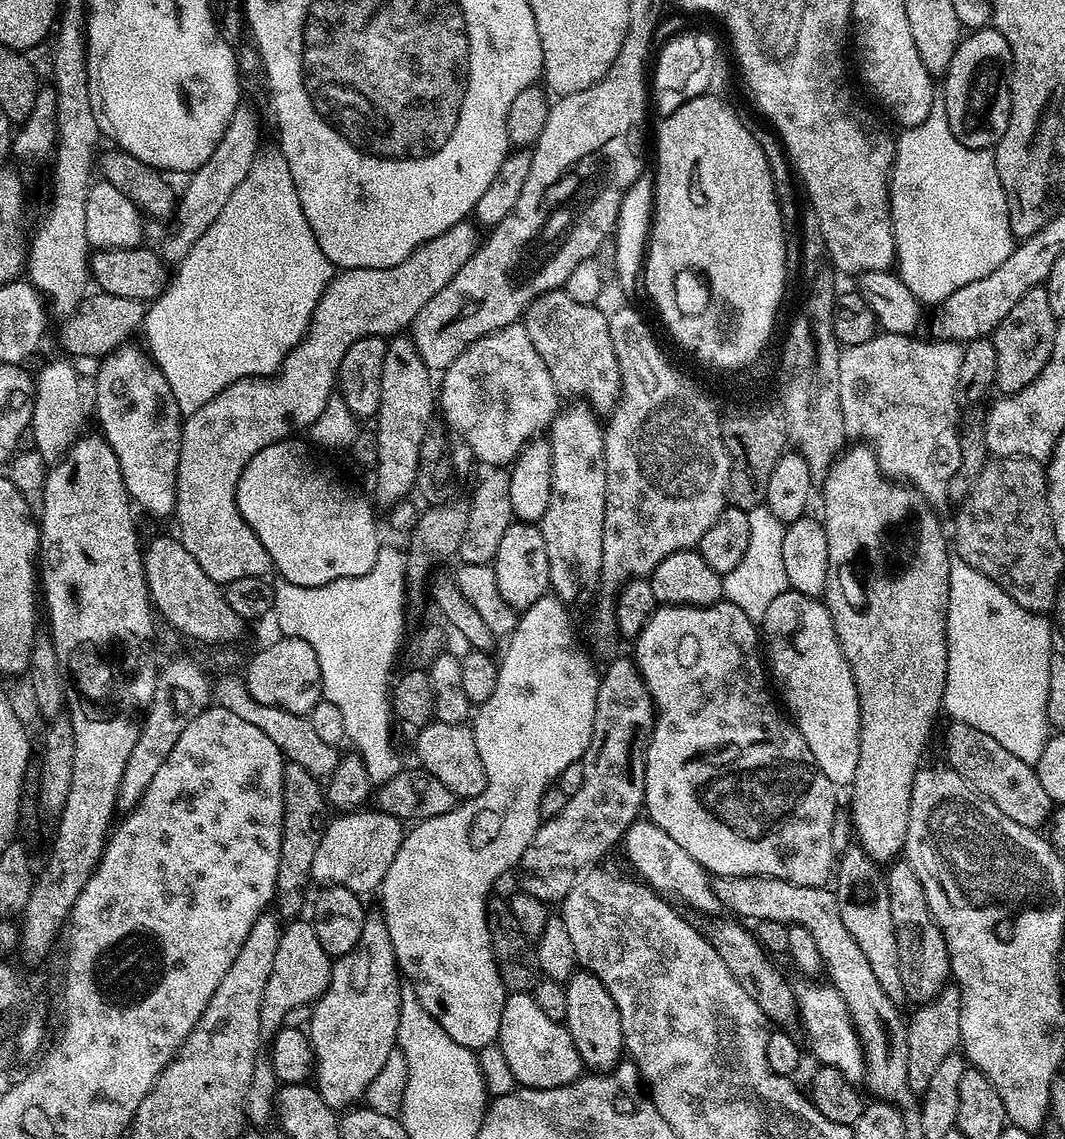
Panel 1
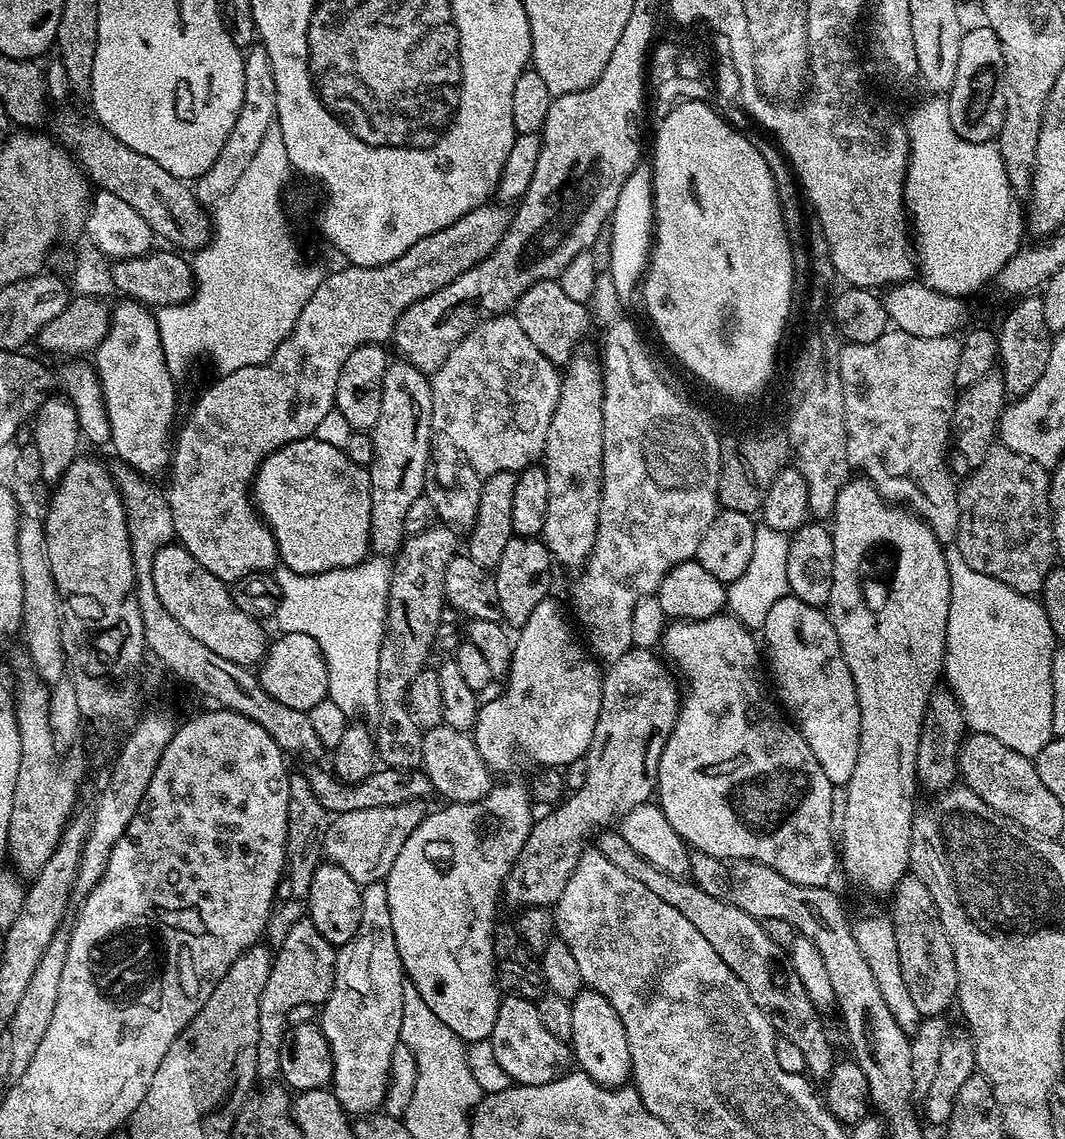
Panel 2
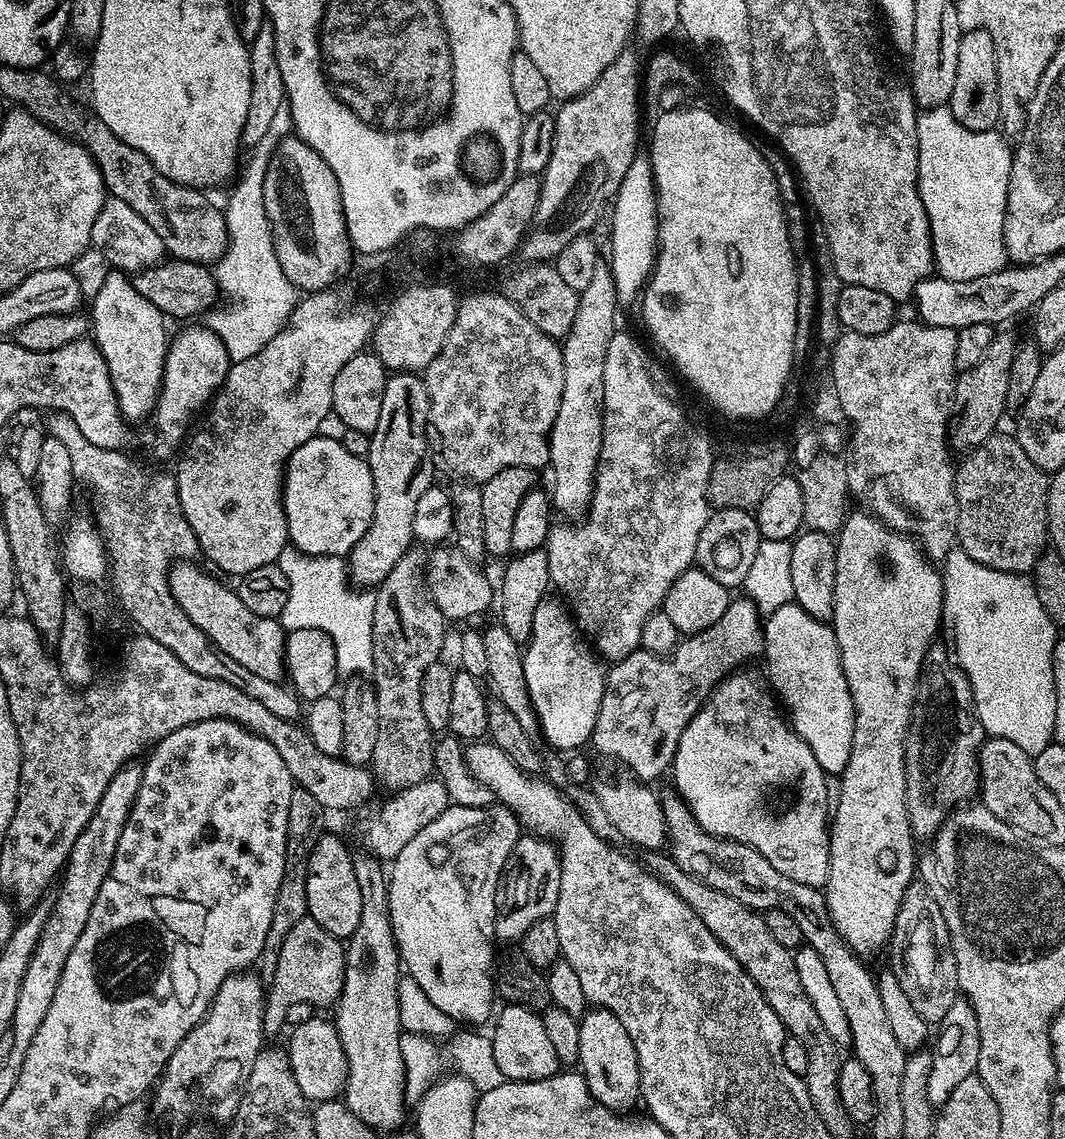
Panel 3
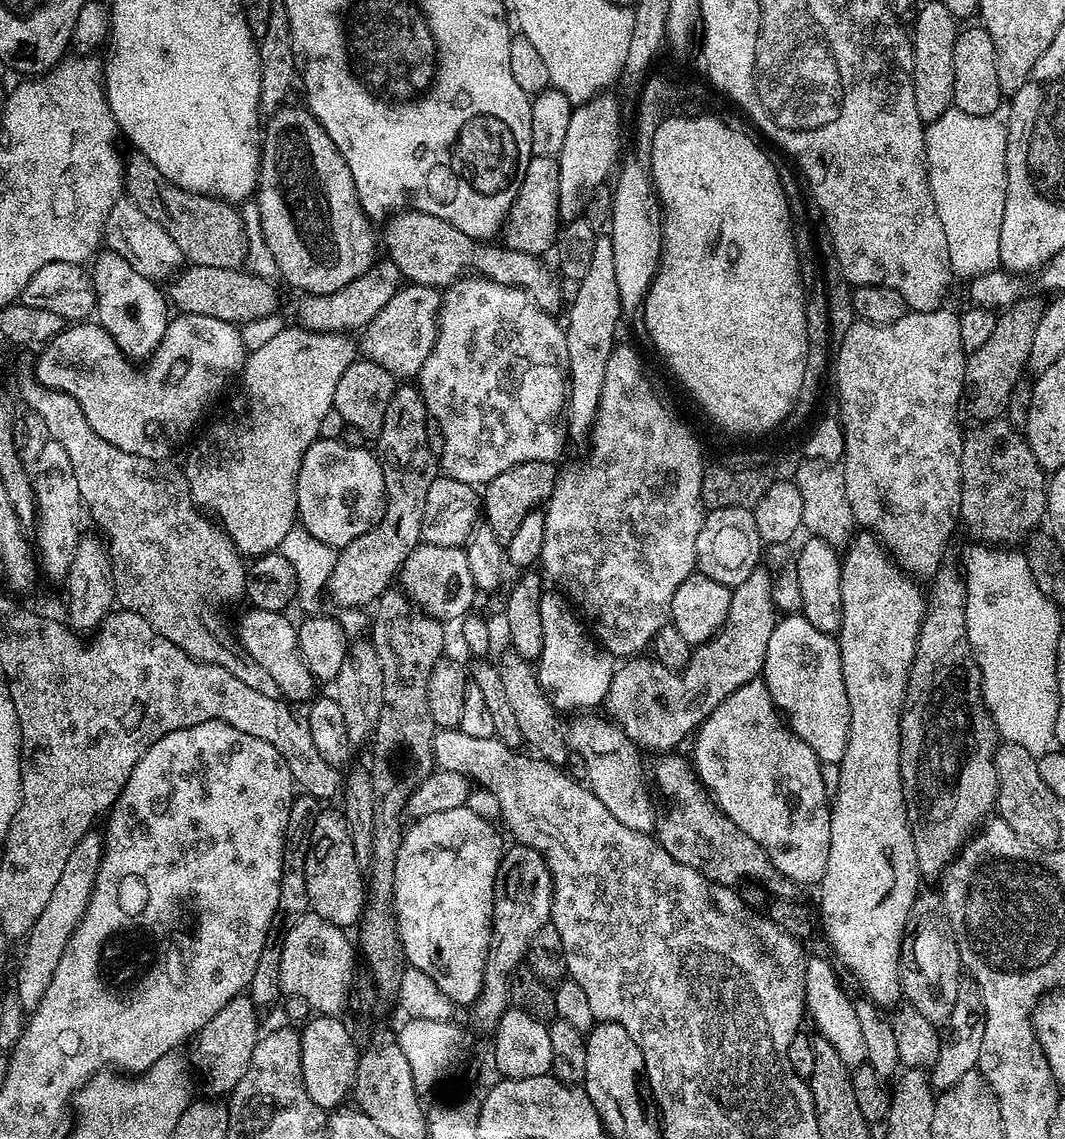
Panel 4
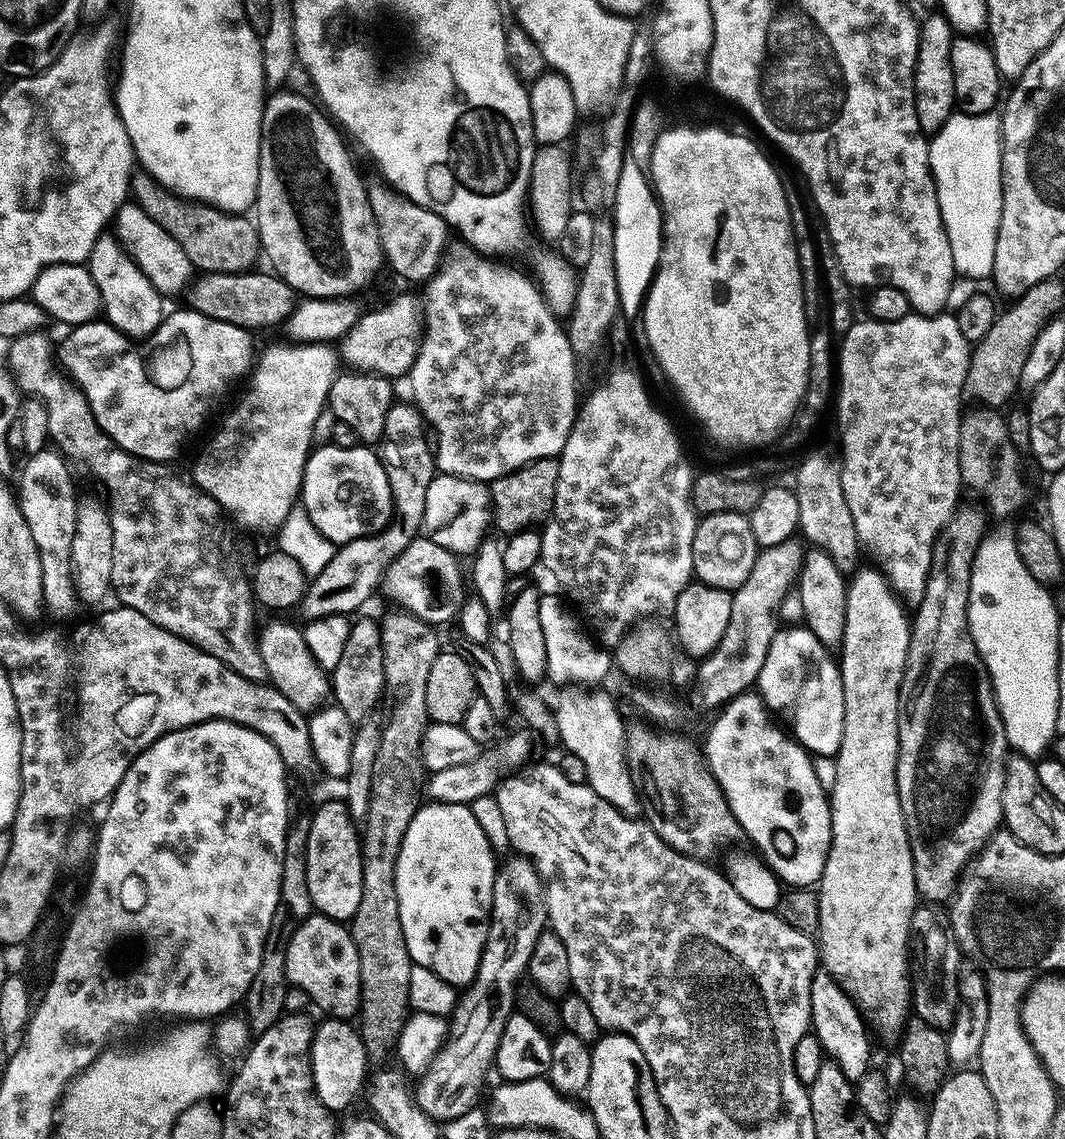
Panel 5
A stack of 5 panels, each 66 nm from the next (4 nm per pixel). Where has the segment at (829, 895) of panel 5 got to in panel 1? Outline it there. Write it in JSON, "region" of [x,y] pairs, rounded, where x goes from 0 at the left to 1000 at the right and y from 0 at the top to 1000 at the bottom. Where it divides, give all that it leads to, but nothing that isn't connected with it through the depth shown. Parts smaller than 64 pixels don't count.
{"region":[[[804,388],[793,392],[785,401],[777,417],[773,419],[774,425],[774,453],[772,459],[776,465],[776,480],[779,483],[776,518],[772,524],[773,530],[777,533],[779,543],[783,546],[783,553],[787,557],[787,564],[794,574],[794,581],[798,581],[798,588],[804,596],[806,616],[808,617],[808,658],[806,658],[806,676],[802,676],[802,683],[798,689],[800,694],[800,709],[798,709],[799,730],[808,745],[824,757],[838,757],[849,747],[851,725],[854,718],[854,697],[858,690],[860,679],[866,673],[864,666],[871,657],[871,649],[875,646],[875,638],[879,636],[879,628],[884,628],[886,621],[886,603],[890,591],[890,512],[892,511],[892,474],[886,471],[886,464],[879,454],[880,447],[872,442],[870,437],[861,428],[838,423],[830,417],[826,406],[823,405],[823,396],[818,392]]]}

